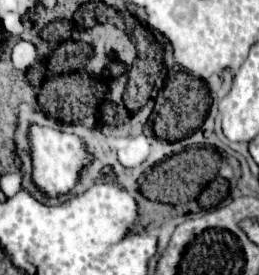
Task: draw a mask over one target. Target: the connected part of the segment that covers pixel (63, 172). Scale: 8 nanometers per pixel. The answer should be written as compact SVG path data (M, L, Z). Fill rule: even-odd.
M34 125L30 127L30 139L32 139L32 163L34 163L34 183L42 189L46 197L58 197L66 195L74 189L78 181L80 167L90 163L90 155L86 153L82 141L76 135L56 131L50 127Z

